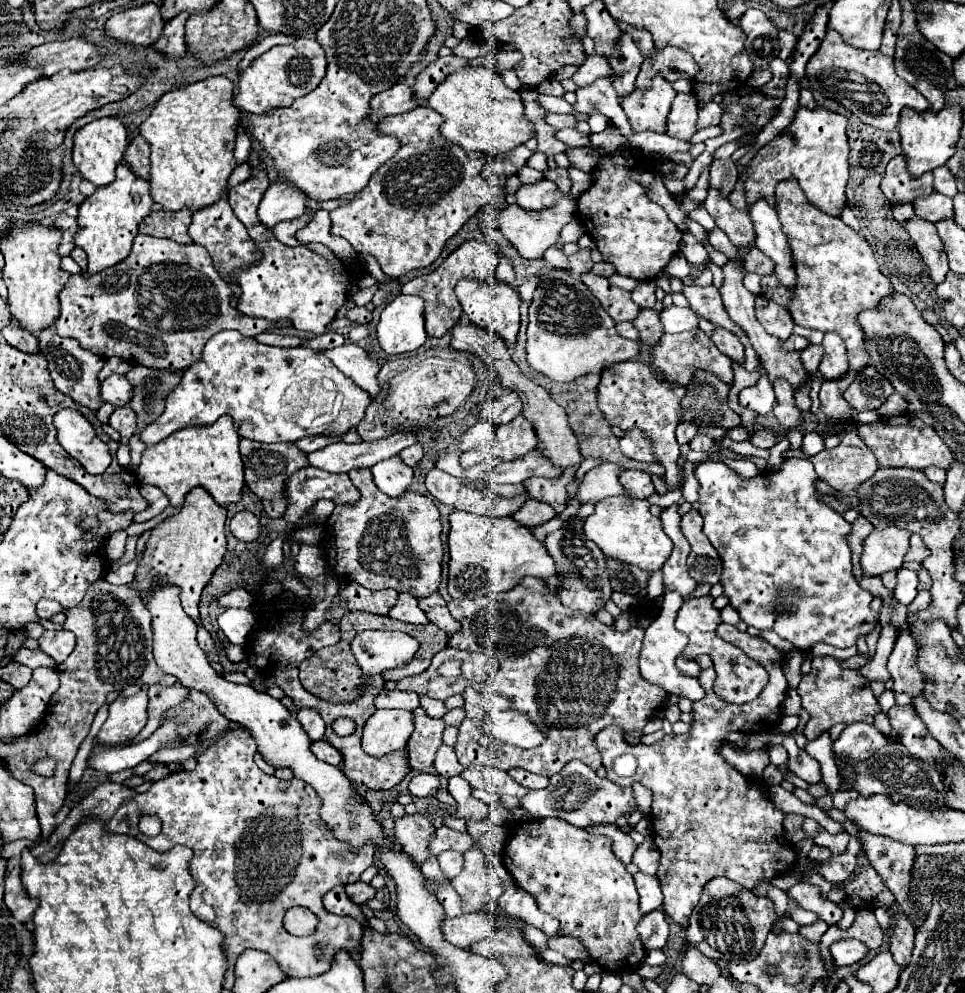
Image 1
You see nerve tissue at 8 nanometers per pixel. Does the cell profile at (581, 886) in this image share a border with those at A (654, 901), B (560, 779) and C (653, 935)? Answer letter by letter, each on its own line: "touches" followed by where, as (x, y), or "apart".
A: touches (638, 895)
B: touches (562, 819)
C: touches (639, 934)

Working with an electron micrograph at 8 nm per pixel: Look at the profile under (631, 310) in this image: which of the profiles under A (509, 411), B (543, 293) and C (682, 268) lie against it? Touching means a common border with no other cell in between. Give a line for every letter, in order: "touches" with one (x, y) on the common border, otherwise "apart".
A: apart
B: touches (597, 299)
C: apart

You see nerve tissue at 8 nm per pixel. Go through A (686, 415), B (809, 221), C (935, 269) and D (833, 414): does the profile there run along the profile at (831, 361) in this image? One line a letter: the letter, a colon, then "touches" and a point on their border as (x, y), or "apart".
A: apart
B: touches (844, 345)
C: apart
D: touches (837, 378)

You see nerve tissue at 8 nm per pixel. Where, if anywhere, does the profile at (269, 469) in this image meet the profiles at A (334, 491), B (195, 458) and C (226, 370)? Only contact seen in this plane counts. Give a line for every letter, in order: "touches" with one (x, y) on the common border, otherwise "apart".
A: touches (284, 489)
B: touches (242, 461)
C: touches (266, 442)

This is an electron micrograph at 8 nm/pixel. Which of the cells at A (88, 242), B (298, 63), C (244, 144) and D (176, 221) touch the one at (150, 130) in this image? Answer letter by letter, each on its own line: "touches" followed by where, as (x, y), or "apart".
A: touches (150, 192)
B: touches (235, 105)
C: touches (233, 148)
D: touches (187, 207)

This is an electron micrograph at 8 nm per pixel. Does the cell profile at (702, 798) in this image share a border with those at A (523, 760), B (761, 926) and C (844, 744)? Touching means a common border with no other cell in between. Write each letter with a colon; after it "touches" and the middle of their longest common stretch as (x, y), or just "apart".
A: touches (605, 727)
B: touches (706, 883)
C: apart

